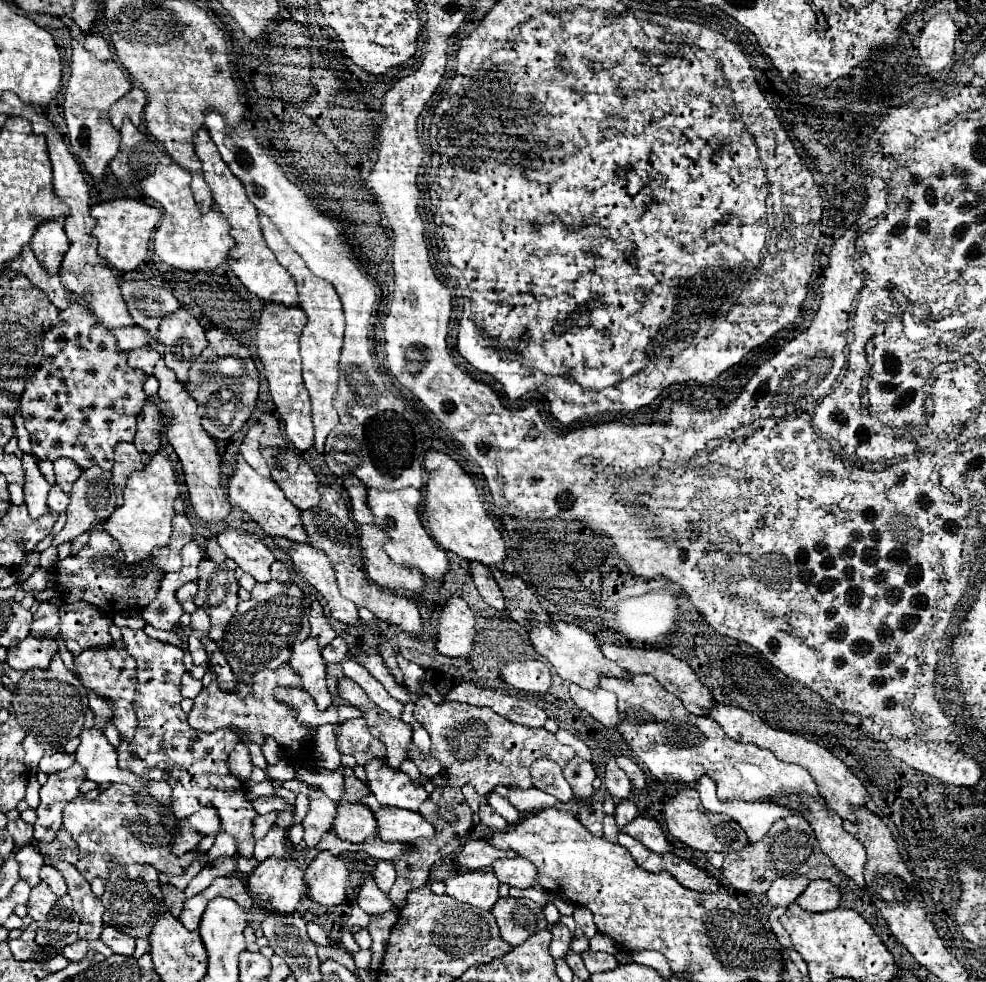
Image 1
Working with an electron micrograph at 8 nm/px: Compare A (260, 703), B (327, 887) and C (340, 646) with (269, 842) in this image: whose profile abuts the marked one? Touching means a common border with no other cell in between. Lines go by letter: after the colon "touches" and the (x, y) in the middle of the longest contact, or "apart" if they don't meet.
A: apart
B: apart
C: apart

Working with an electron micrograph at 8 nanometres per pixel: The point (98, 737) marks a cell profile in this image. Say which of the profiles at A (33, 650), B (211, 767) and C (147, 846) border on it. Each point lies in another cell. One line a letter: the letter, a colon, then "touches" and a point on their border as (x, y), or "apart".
A: apart
B: touches (127, 769)
C: touches (131, 788)

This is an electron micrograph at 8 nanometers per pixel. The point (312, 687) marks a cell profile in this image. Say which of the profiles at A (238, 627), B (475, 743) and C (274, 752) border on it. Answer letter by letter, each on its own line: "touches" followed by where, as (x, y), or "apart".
A: touches (292, 645)
B: apart
C: apart

